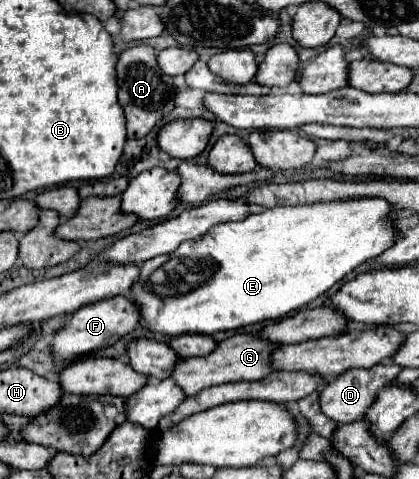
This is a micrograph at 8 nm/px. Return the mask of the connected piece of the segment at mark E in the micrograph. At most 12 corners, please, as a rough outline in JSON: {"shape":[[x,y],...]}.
{"shape":[[380,198],[258,210],[144,262],[154,334],[282,318],[398,238]]}

